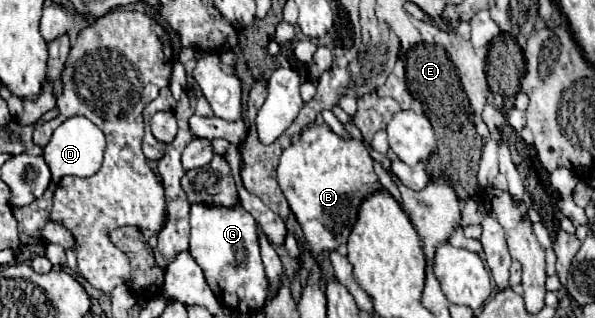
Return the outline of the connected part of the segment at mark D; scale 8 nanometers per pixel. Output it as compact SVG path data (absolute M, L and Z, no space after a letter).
M71 117L55 129L49 145L43 151L43 157L51 169L53 183L59 183L65 175L75 175L75 177L95 175L101 169L103 151L105 151L103 131L85 117Z

